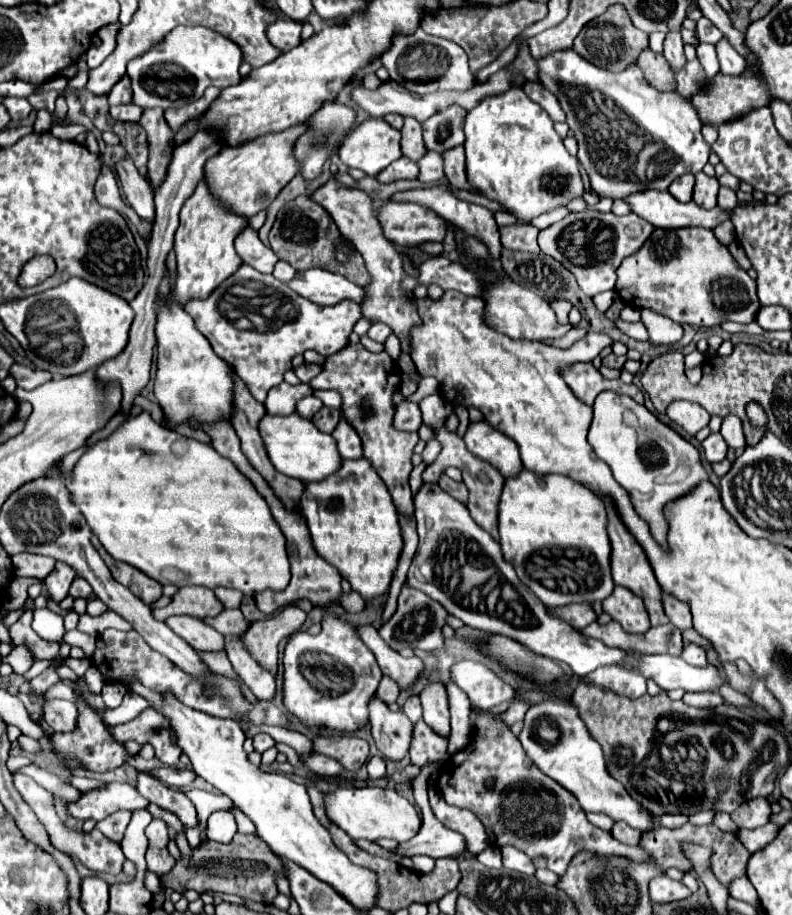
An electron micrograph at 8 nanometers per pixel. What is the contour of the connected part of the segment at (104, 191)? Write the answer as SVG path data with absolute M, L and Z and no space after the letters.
M102 166L102 174L96 182L96 198L102 206L108 206L108 204L114 206L122 216L126 216L134 224L138 234L144 236L144 224L140 224L140 218L136 216L136 212L132 212L132 208L124 204L120 195L119 183L116 182L116 174L106 166Z

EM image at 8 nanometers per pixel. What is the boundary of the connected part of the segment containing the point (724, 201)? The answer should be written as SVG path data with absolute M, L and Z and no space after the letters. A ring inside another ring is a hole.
M720 186L718 190L718 206L722 208L736 208L736 194L728 186Z

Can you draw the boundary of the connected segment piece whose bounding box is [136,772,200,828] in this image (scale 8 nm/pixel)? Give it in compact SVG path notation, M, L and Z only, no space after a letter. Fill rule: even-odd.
M138 772L136 788L148 802L152 802L164 810L174 812L180 818L180 822L184 824L184 828L198 828L200 826L194 804L178 790L168 788L166 784L160 784L160 780L154 780L152 774Z

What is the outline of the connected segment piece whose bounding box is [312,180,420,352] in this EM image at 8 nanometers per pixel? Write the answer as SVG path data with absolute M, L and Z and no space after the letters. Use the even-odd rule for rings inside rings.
M330 180L320 190L314 192L312 200L322 204L330 212L330 216L334 218L340 232L356 246L356 250L362 254L362 258L366 262L370 282L366 286L362 286L364 292L368 292L368 300L364 300L364 304L360 304L362 318L366 318L370 322L388 324L398 334L398 338L402 342L402 352L410 352L408 334L410 334L412 326L420 324L420 318L418 318L416 308L410 304L412 292L400 292L400 288L398 288L400 280L406 276L402 270L402 260L400 260L396 246L390 240L384 240L384 234L380 232L380 222L376 220L370 196L360 190L350 190L338 182Z

